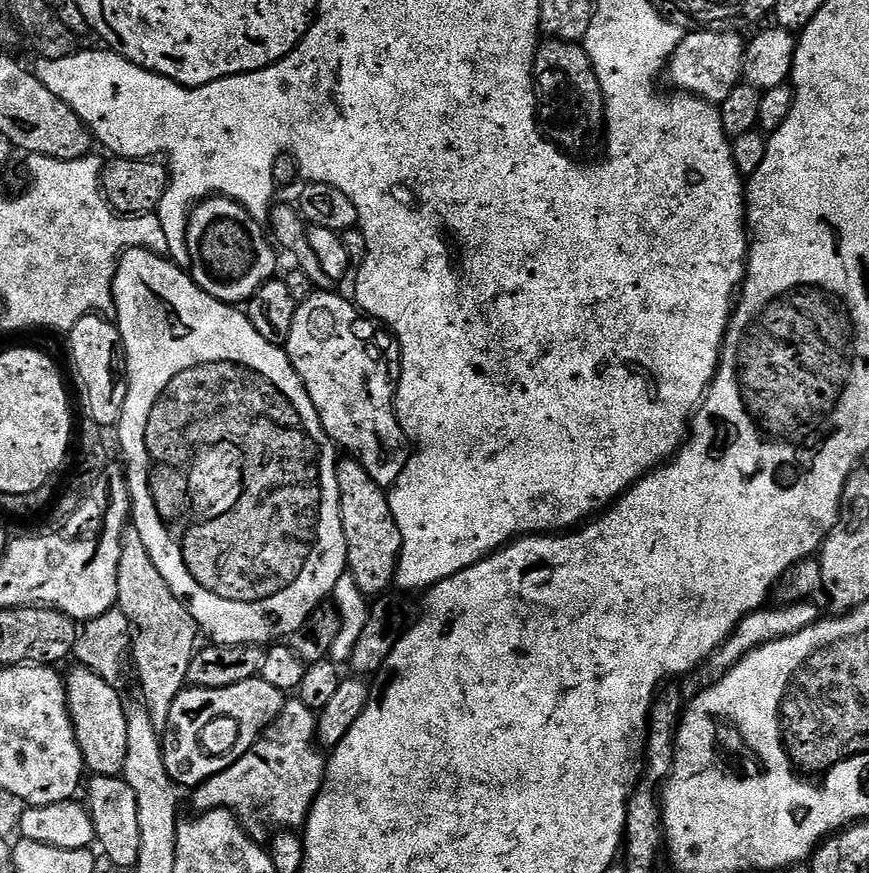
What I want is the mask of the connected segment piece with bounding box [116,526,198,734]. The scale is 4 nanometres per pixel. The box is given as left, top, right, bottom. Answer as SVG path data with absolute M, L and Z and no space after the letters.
M132 526L124 533L122 540L122 558L118 560L118 608L129 620L131 632L130 660L136 663L136 680L140 683L142 707L150 714L156 733L167 730L170 708L178 694L188 684L190 662L196 657L198 629L190 610L166 586L166 578L158 574L142 534Z

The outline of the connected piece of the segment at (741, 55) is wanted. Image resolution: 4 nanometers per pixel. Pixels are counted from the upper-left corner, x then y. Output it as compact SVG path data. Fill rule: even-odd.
M692 30L680 41L678 50L668 59L666 76L672 79L673 89L706 100L709 104L726 102L744 73L747 43L734 30Z

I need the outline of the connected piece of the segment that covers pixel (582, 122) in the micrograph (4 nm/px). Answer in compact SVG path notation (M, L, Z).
M545 39L536 49L533 66L536 82L536 106L542 131L557 148L568 154L580 154L596 139L605 135L604 95L594 74L592 60L579 43L571 44L565 40Z

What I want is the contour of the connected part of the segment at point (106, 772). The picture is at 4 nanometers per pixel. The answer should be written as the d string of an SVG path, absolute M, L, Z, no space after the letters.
M81 666L74 667L72 673L67 673L66 687L68 690L68 712L72 715L72 725L80 753L84 759L85 769L92 776L120 776L126 766L126 730L128 729L128 713L122 692L110 686L91 669Z

